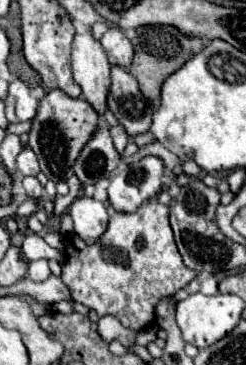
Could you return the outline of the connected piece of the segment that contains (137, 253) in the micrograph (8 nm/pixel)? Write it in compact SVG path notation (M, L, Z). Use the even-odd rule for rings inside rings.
M155 199L143 203L135 213L113 213L105 235L95 245L85 245L77 235L71 235L65 243L65 253L67 261L63 263L61 279L69 287L73 299L97 311L99 317L103 315L117 317L125 327L133 331L141 331L155 321L155 307L159 299L173 297L173 293L177 293L191 279L197 277L195 271L185 267L177 251L173 231L169 225L169 207L157 203Z

